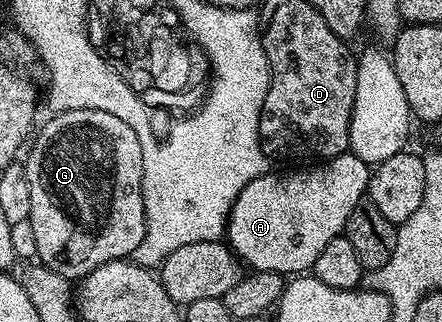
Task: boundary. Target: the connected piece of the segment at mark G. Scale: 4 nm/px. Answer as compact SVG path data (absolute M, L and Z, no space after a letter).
M72 108L69 112L58 112L50 115L50 120L40 128L32 141L33 149L29 157L23 160L27 183L31 185L31 231L35 234L35 250L37 260L46 264L49 272L57 272L66 278L80 278L91 270L106 264L108 260L123 260L132 257L133 251L140 246L145 237L145 206L143 204L143 146L139 146L139 138L135 138L135 130L127 126L127 122L115 118L115 114L107 114L103 110L83 110Z

